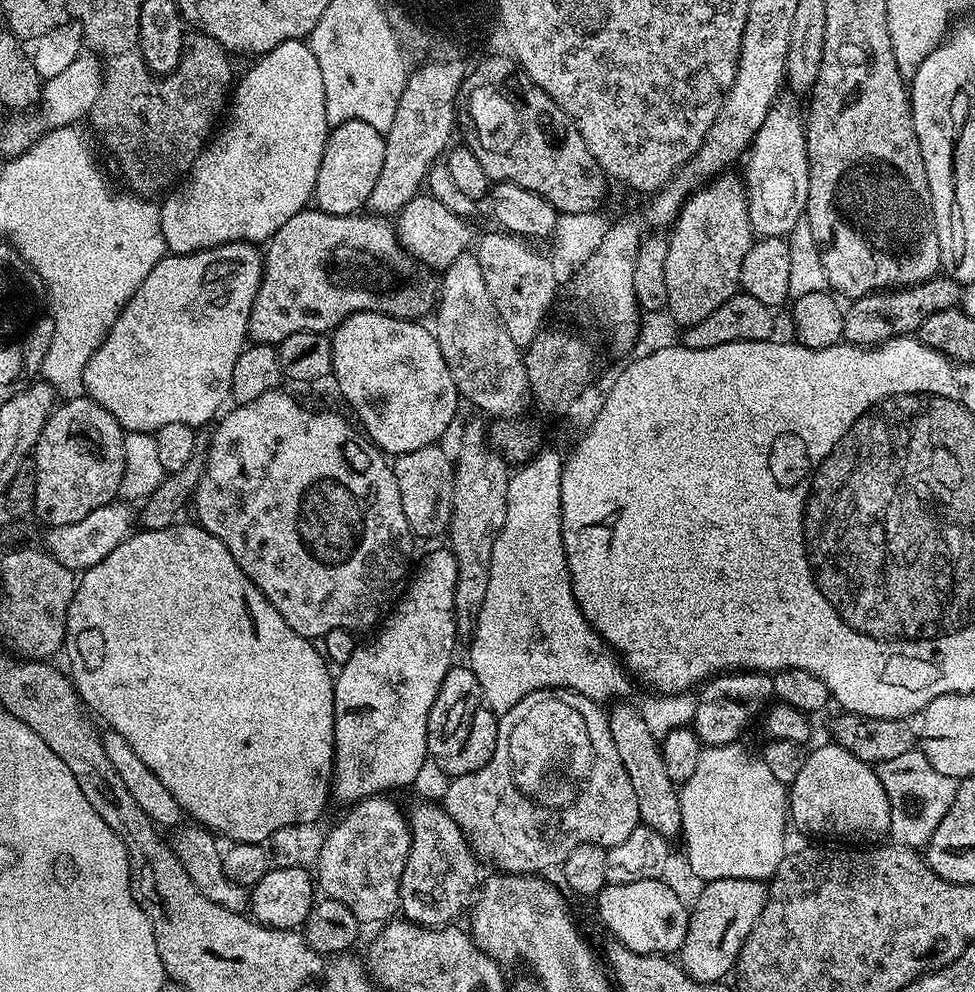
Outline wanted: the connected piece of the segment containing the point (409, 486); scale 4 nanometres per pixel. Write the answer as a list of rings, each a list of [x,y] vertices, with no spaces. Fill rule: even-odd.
[[[439,443],[422,446],[422,450],[410,450],[410,454],[402,454],[391,461],[398,494],[402,498],[402,514],[406,514],[406,522],[417,537],[443,537],[452,521],[456,469],[453,457],[447,456],[440,447]]]

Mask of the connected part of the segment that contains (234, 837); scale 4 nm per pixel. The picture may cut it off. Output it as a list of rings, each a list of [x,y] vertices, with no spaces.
[[[177,522],[162,530],[137,531],[129,536],[126,542],[122,542],[122,546],[118,546],[118,550],[114,550],[105,560],[98,562],[79,577],[76,593],[70,602],[70,610],[66,618],[66,636],[64,637],[63,651],[68,652],[68,664],[72,667],[70,679],[76,685],[76,692],[80,695],[81,701],[91,711],[93,708],[105,720],[103,723],[107,727],[113,728],[118,734],[122,734],[122,738],[126,738],[126,742],[130,742],[130,746],[134,746],[134,752],[142,758],[142,762],[146,762],[146,766],[150,766],[150,770],[154,770],[154,774],[158,774],[162,786],[166,786],[166,790],[170,790],[170,794],[174,794],[174,798],[180,803],[183,811],[188,816],[192,815],[196,819],[193,821],[197,825],[207,828],[209,832],[217,837],[223,838],[225,836],[228,842],[263,845],[270,841],[272,835],[284,826],[290,826],[292,823],[319,821],[319,816],[323,814],[328,800],[330,801],[332,796],[332,767],[334,766],[334,754],[336,753],[336,743],[334,742],[334,676],[331,671],[328,673],[330,664],[322,655],[321,649],[317,645],[315,648],[312,645],[315,643],[309,637],[298,634],[288,625],[286,618],[282,618],[282,614],[278,614],[278,610],[269,602],[266,594],[262,594],[262,590],[258,590],[258,586],[254,586],[254,582],[250,582],[250,578],[240,569],[238,562],[234,562],[234,554],[230,554],[230,550],[226,550],[224,543],[218,538],[214,538],[214,534],[210,534],[205,528],[200,527],[199,523],[184,523]]]

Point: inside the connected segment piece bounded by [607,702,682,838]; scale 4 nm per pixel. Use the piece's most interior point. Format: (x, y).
(659, 807)

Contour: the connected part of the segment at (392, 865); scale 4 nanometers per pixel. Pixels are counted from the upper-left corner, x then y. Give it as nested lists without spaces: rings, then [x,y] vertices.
[[[387,795],[371,796],[369,800],[359,800],[347,809],[348,812],[332,829],[327,829],[324,845],[321,846],[319,860],[314,865],[314,876],[325,897],[350,906],[350,914],[360,920],[361,925],[379,925],[388,922],[397,915],[400,908],[400,883],[407,856],[411,850],[411,830],[409,817]]]

